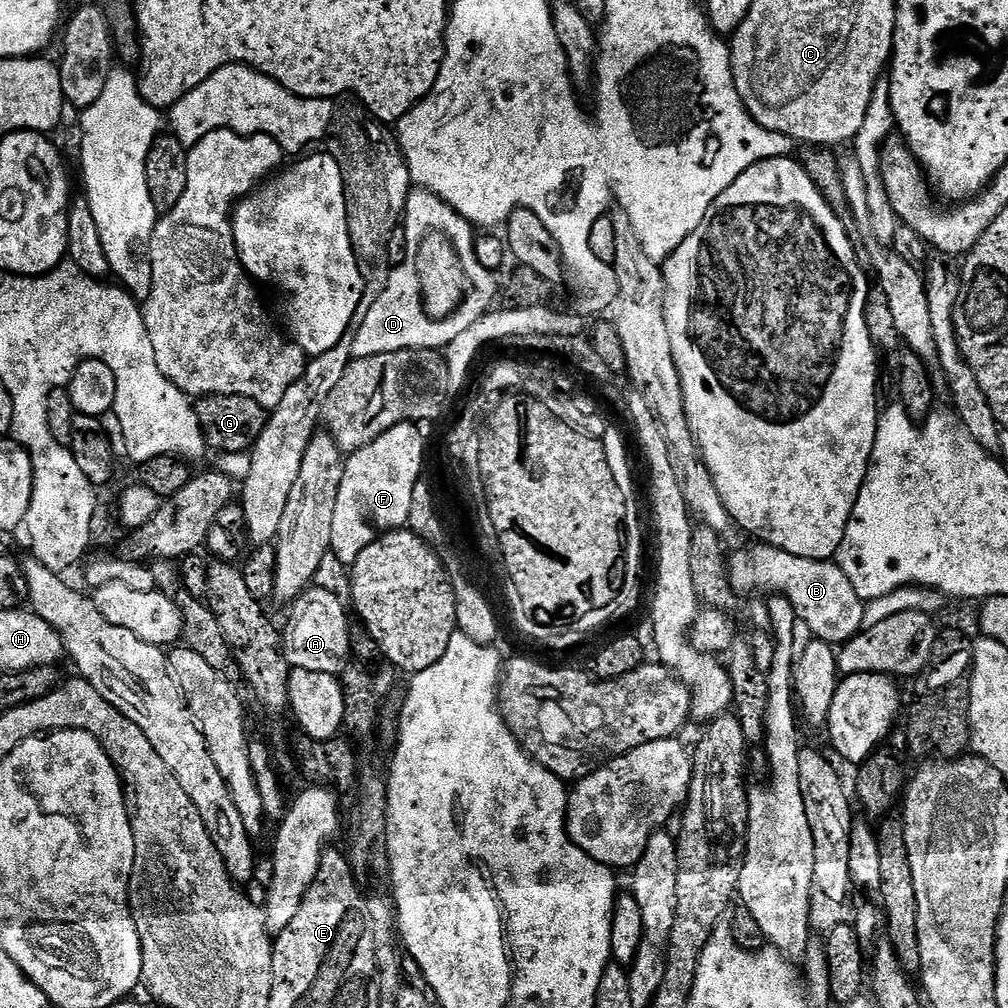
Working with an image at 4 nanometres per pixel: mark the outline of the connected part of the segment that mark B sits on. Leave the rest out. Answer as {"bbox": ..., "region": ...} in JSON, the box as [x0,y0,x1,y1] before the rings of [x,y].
{"bbox":[726,542,865,646],"region":[[[752,542],[749,548],[740,548],[733,556],[729,555],[726,565],[729,582],[737,594],[753,588],[763,594],[785,596],[796,611],[797,621],[808,626],[817,640],[839,646],[861,631],[865,601],[858,598],[850,578],[842,574],[835,562],[798,558],[798,554],[786,554],[786,550]]]}

